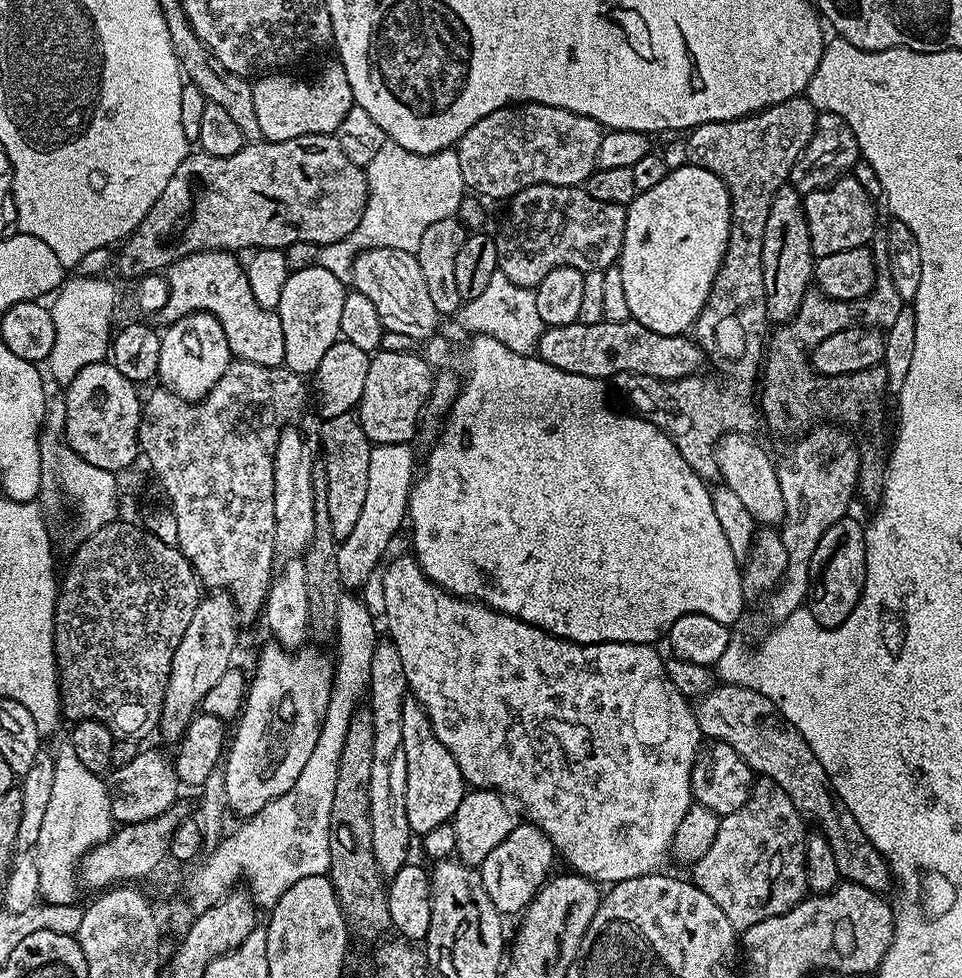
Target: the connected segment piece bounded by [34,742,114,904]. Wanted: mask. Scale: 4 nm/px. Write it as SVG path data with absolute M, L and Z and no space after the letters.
M64 742L60 749L55 749L54 755L54 787L46 815L42 817L42 830L38 834L34 855L40 900L45 904L70 904L77 899L78 865L92 848L106 843L112 836L114 821L107 783L78 762L71 742Z

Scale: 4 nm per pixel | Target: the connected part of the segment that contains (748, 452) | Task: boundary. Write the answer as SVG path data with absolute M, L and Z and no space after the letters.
M732 432L717 442L716 457L723 484L738 494L738 499L746 505L746 510L750 510L757 525L783 525L786 502L782 500L782 486L778 486L777 463L768 457L767 450L747 435Z

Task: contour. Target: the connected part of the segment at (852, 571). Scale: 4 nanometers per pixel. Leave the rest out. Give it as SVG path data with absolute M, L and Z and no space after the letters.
M845 518L834 522L818 538L818 546L814 549L814 558L810 558L808 571L808 599L806 606L812 612L812 618L827 630L838 627L854 610L860 600L866 578L866 542L864 541L865 525L853 518Z

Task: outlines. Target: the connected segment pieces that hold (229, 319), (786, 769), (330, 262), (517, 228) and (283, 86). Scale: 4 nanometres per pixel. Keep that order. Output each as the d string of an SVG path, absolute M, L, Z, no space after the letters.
M227 250L192 252L175 260L166 270L168 301L162 309L165 321L181 320L192 312L205 312L218 318L220 331L226 334L233 357L258 366L278 368L284 364L286 338L282 338L279 311L258 306L250 290L248 273L241 257Z
M720 684L699 697L700 705L697 703L694 711L701 733L709 741L729 744L751 766L753 773L759 774L763 779L774 781L778 786L782 786L782 790L786 790L786 798L794 802L794 810L798 810L800 817L809 825L817 824L820 827L817 828L819 835L824 836L826 842L830 844L830 850L834 850L834 862L838 862L838 870L845 881L860 884L877 894L883 893L883 888L887 886L888 880L890 881L887 861L866 838L854 814L850 814L847 806L840 801L840 795L833 790L826 770L822 770L822 762L814 758L814 750L810 750L806 738L798 734L795 726L780 713L778 706L774 706L774 702L770 702L770 698L766 698L756 688L737 684L722 686Z
M385 142L382 150L366 169L368 174L368 205L362 222L346 238L321 247L319 267L330 270L348 282L359 252L371 248L393 248L416 253L423 232L441 218L456 216L466 195L462 166L454 150L435 152L433 156L419 156L402 146Z
M538 183L522 189L519 194L511 197L508 206L494 239L499 260L497 269L515 285L535 289L541 280L556 268L578 269L583 273L601 272L619 261L624 245L627 216L627 209L621 204L592 199L579 185L566 187Z
M338 63L328 64L316 81L299 80L288 74L264 74L252 84L254 110L265 141L286 142L310 134L332 134L354 107L350 78Z

